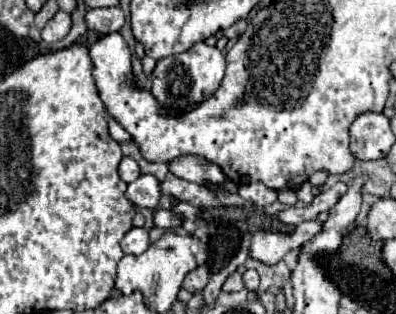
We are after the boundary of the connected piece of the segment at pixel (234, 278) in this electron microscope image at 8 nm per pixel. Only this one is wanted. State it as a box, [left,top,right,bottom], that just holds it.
[223,272,243,292]

